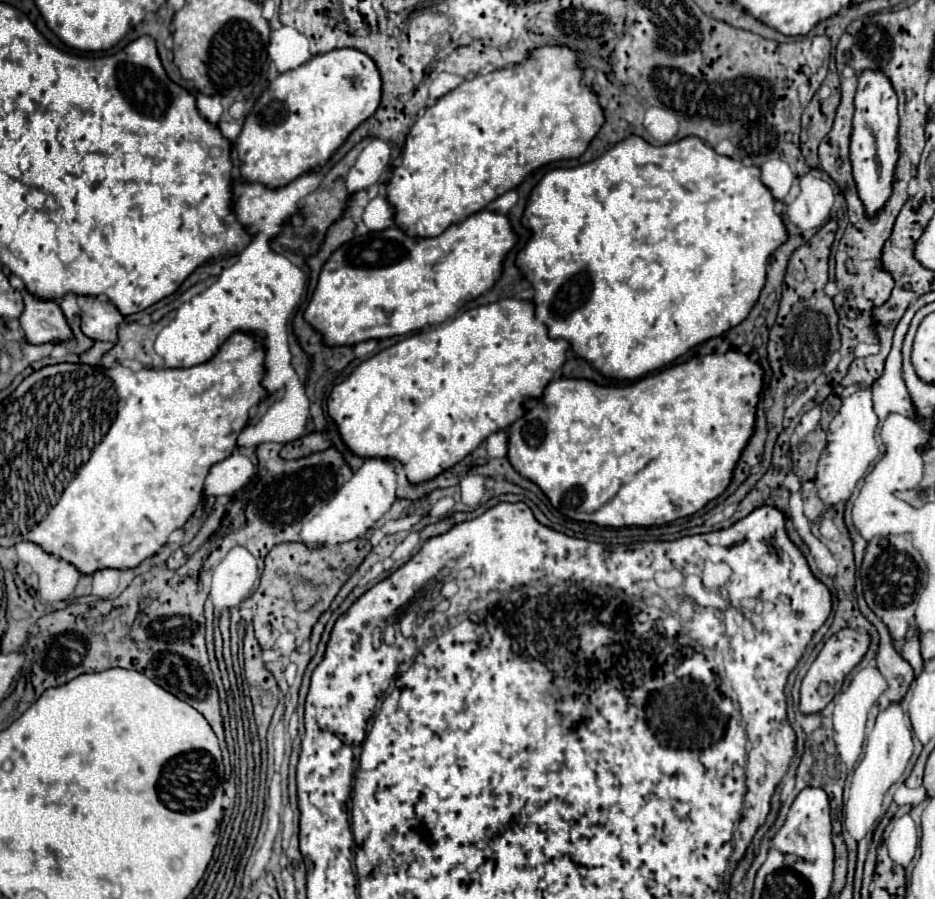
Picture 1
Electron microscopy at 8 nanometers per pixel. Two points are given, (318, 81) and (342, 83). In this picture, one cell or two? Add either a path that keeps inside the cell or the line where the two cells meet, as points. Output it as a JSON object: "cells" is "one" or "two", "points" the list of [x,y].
{"cells":"one","points":[[332,86]]}

